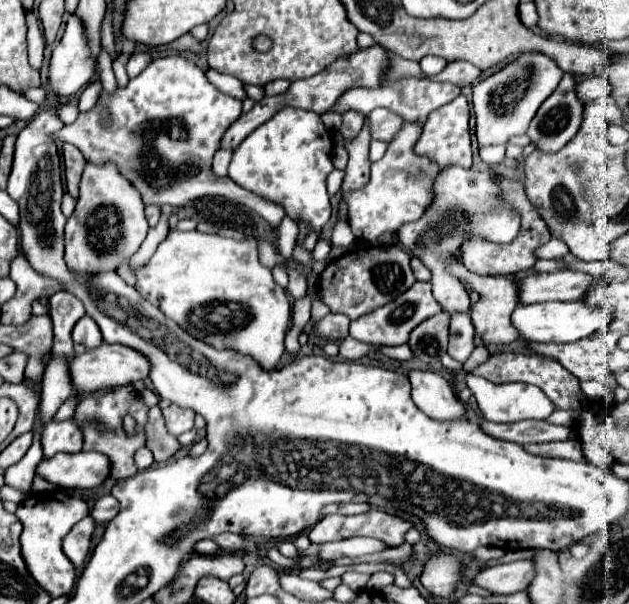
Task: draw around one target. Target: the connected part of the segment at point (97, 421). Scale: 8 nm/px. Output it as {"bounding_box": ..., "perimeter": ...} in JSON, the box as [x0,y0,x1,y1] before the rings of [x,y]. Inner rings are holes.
{"bounding_box":[73,385,147,479],"perimeter":[[[125,385],[123,389],[119,387],[117,391],[105,395],[105,397],[85,397],[73,419],[77,421],[77,425],[81,425],[85,443],[83,443],[83,451],[99,451],[103,455],[109,457],[111,463],[111,479],[127,479],[133,477],[137,473],[135,461],[133,461],[133,453],[145,445],[145,435],[143,435],[143,425],[147,419],[147,407],[139,401],[135,389],[131,385]],[[125,413],[133,413],[133,419],[139,423],[137,431],[133,435],[129,435],[123,429],[123,415]]]}

